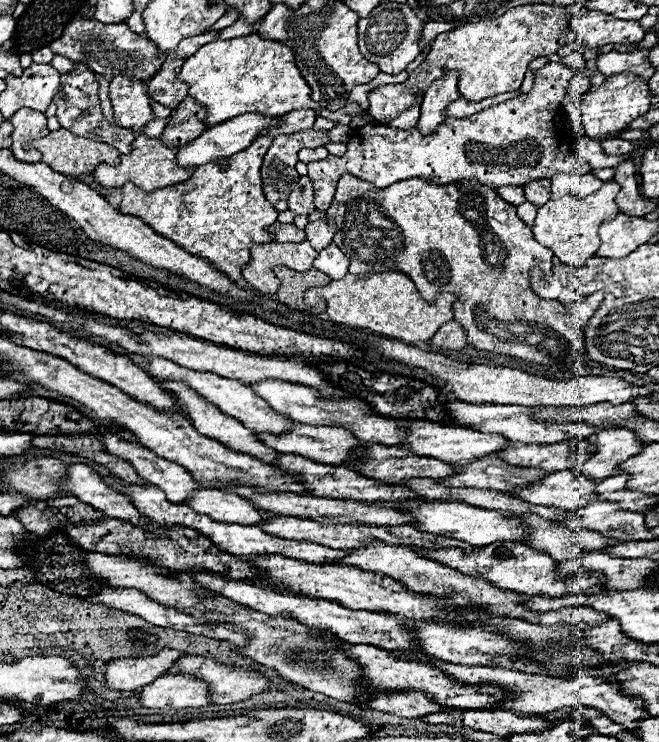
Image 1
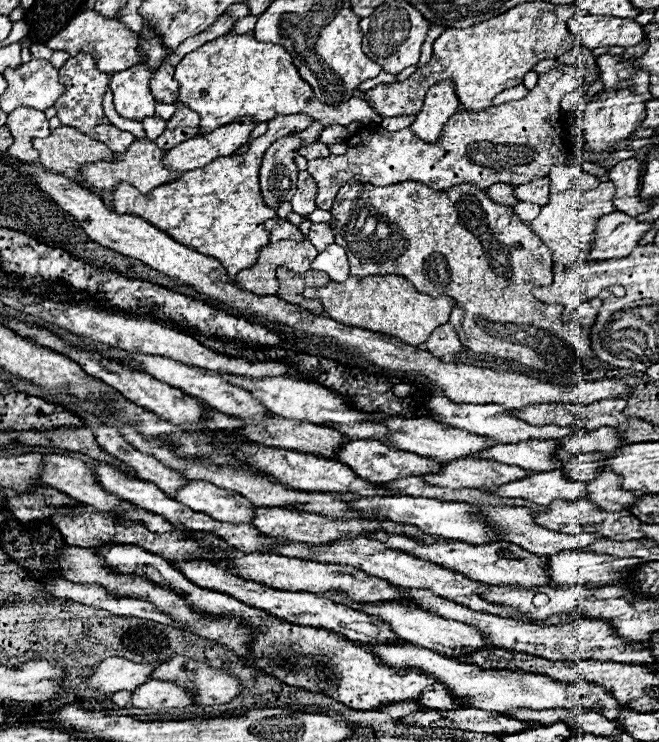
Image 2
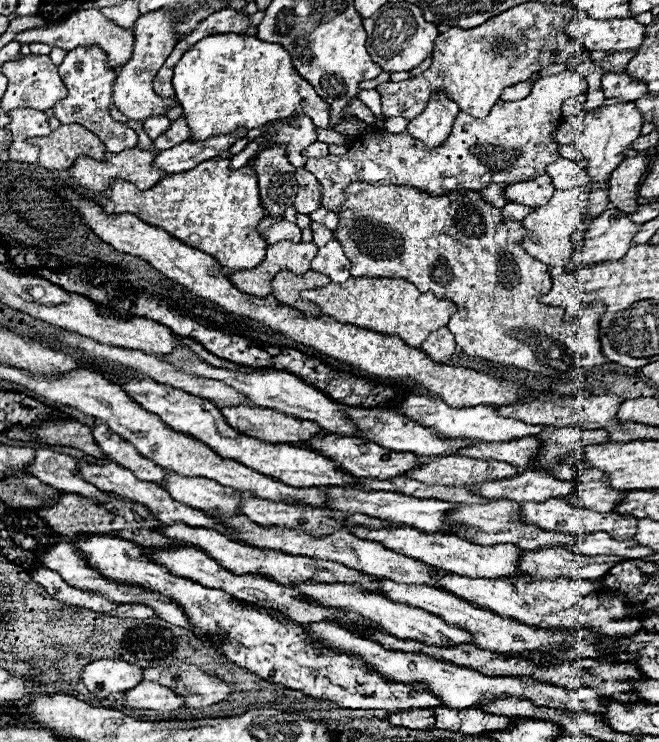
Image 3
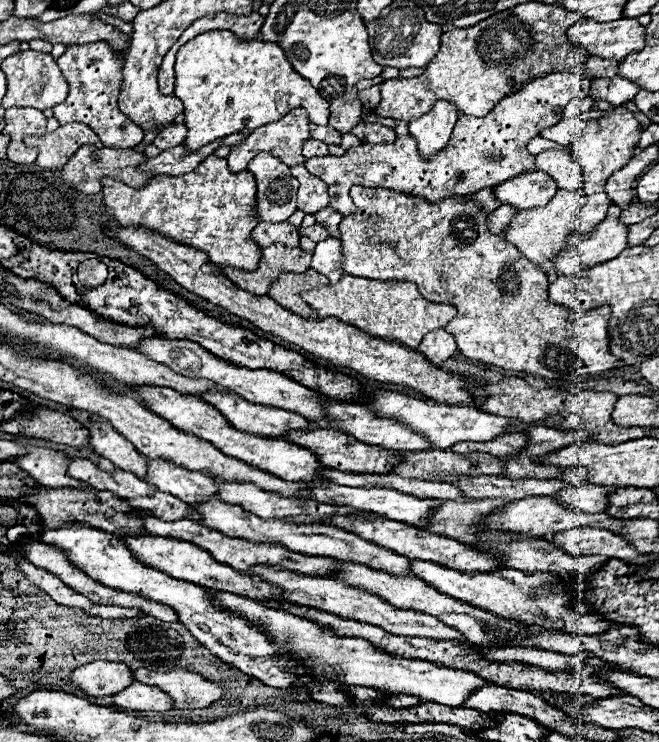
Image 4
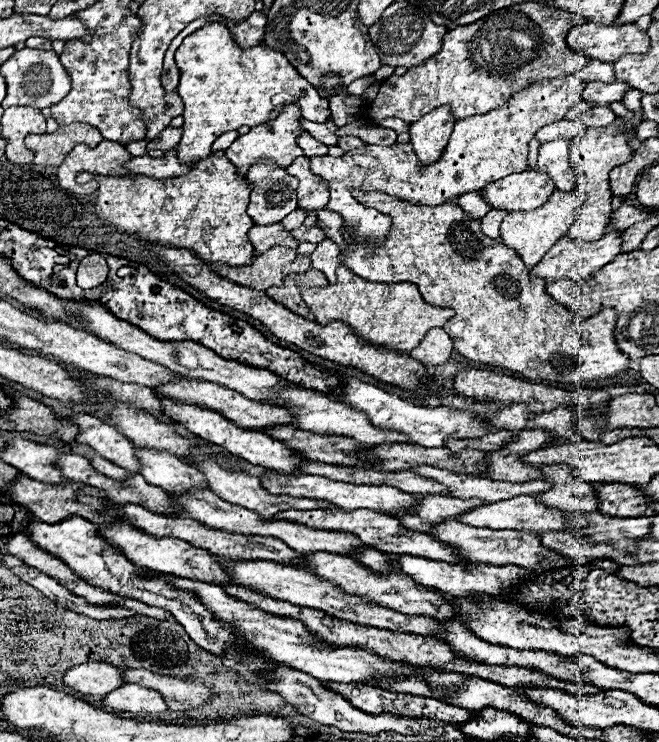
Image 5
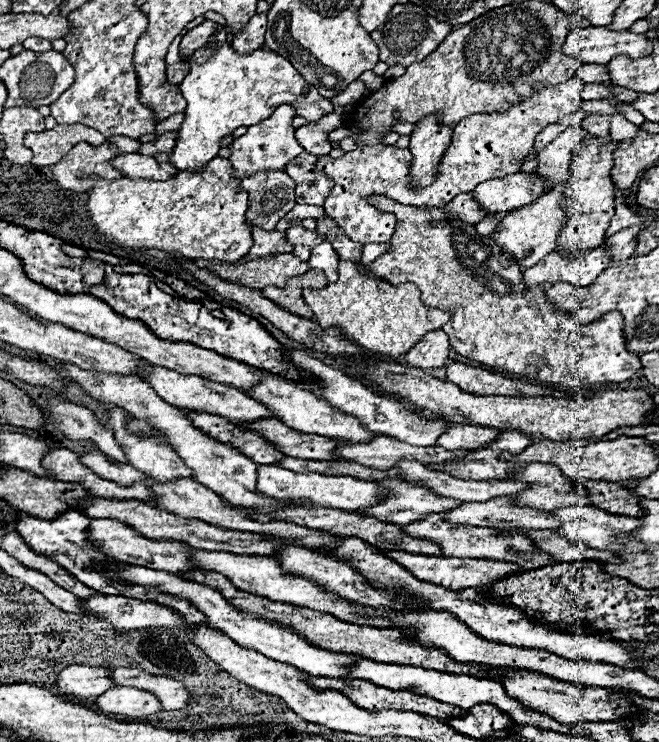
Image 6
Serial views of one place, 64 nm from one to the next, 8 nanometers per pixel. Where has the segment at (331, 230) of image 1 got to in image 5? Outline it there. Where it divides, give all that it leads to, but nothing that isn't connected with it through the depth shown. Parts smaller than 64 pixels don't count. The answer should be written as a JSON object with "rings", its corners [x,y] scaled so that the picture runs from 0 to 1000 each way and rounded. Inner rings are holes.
{"rings":[[[455,305],[455,307],[443,310],[443,315],[455,326],[476,326],[476,329],[483,329],[483,326],[489,326],[495,321],[495,315],[489,313],[489,307],[483,307],[483,305],[473,305],[473,307]]]}

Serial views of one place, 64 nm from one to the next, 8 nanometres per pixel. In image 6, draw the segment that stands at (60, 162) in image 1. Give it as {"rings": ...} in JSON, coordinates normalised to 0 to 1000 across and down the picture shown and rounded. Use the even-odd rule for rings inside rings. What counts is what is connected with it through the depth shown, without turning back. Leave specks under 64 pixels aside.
{"rings":[[[88,167],[85,173],[70,178],[58,178],[58,181],[46,178],[46,183],[36,186],[36,197],[52,205],[52,213],[49,213],[52,224],[79,224],[79,221],[88,221],[118,191],[152,197],[158,189],[161,183],[155,183],[149,175],[137,170]]]}

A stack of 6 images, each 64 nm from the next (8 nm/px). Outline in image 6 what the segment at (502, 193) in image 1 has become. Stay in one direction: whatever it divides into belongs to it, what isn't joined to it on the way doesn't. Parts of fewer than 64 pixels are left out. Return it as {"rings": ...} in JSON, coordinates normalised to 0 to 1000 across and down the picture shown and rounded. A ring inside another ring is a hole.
{"rings":[[[695,261],[683,275],[674,278],[674,286],[680,296],[698,294],[710,302],[725,302],[737,291],[737,283],[728,275],[722,275],[716,261]]]}

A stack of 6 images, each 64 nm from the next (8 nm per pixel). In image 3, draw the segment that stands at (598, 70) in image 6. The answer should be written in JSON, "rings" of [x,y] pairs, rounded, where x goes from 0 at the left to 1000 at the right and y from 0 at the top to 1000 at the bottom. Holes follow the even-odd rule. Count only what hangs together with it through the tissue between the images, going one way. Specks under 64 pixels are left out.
{"rings":[[[948,67],[942,71],[921,74],[914,69],[901,69],[895,71],[895,80],[910,88],[918,97],[944,98],[964,70],[965,67]]]}

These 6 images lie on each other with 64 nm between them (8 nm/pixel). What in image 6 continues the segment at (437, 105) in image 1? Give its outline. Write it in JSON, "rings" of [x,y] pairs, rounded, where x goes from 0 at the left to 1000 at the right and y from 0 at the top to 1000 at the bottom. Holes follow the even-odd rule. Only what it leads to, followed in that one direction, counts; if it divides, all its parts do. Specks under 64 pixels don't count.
{"rings":[[[665,154],[646,156],[643,162],[631,164],[631,173],[622,183],[622,205],[628,210],[622,245],[628,251],[646,251],[659,243],[662,226],[683,194],[683,186],[686,173],[671,170]]]}

